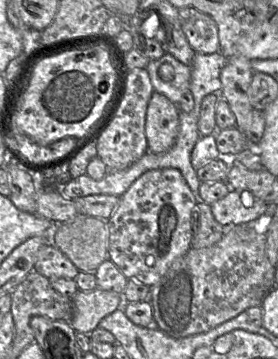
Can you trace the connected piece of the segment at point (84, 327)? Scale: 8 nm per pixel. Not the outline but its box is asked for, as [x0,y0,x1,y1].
[70,288,124,334]

